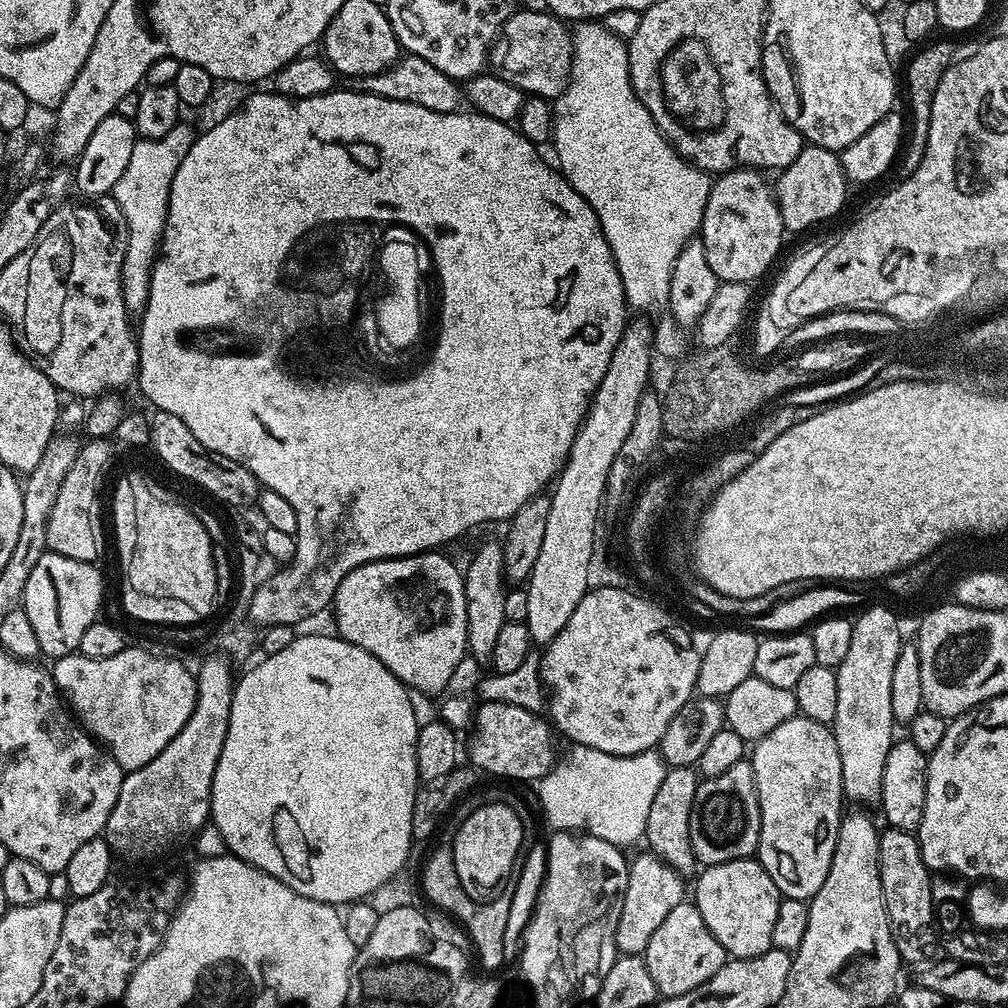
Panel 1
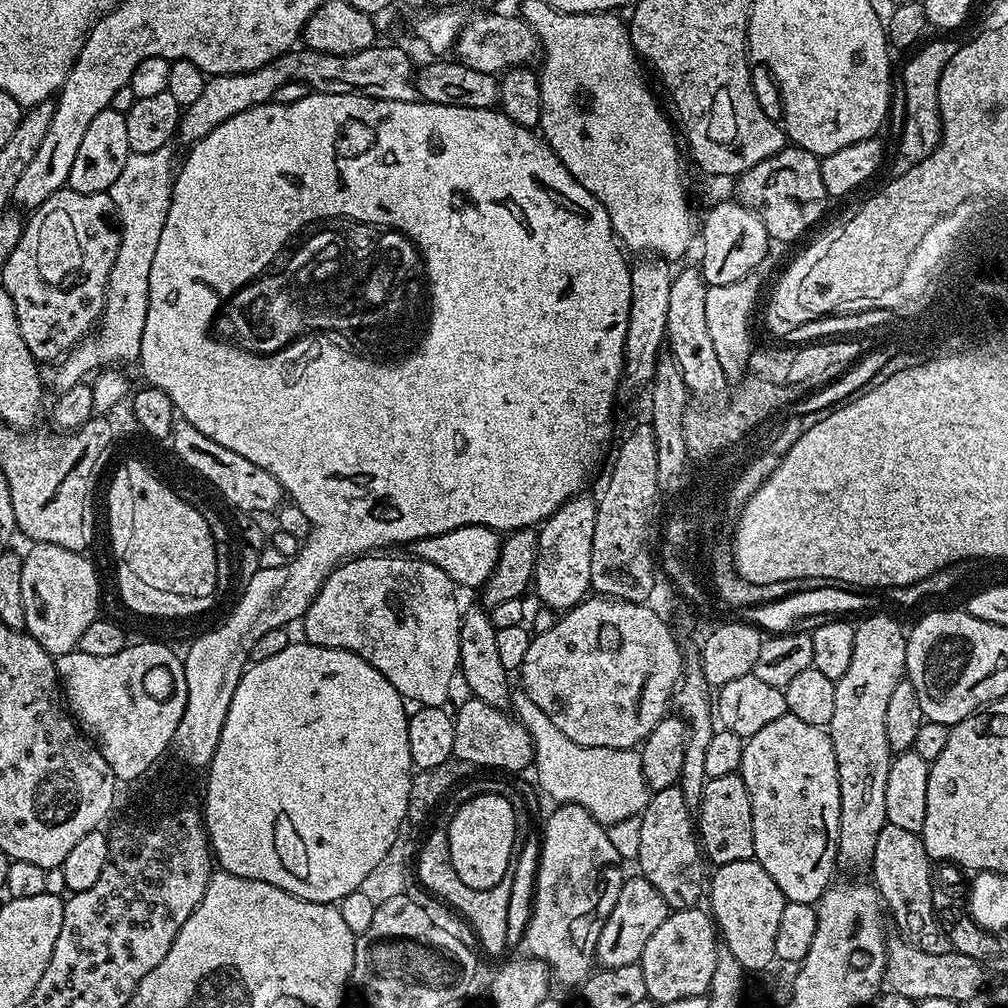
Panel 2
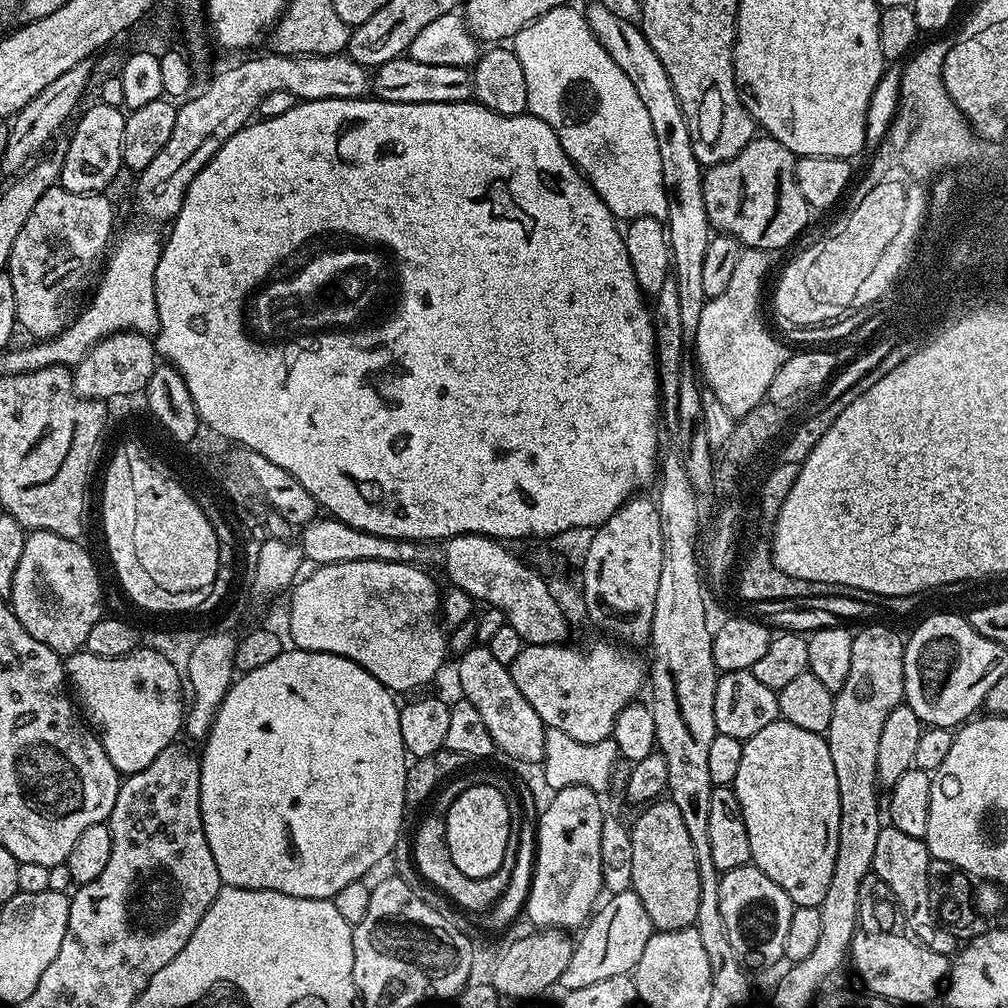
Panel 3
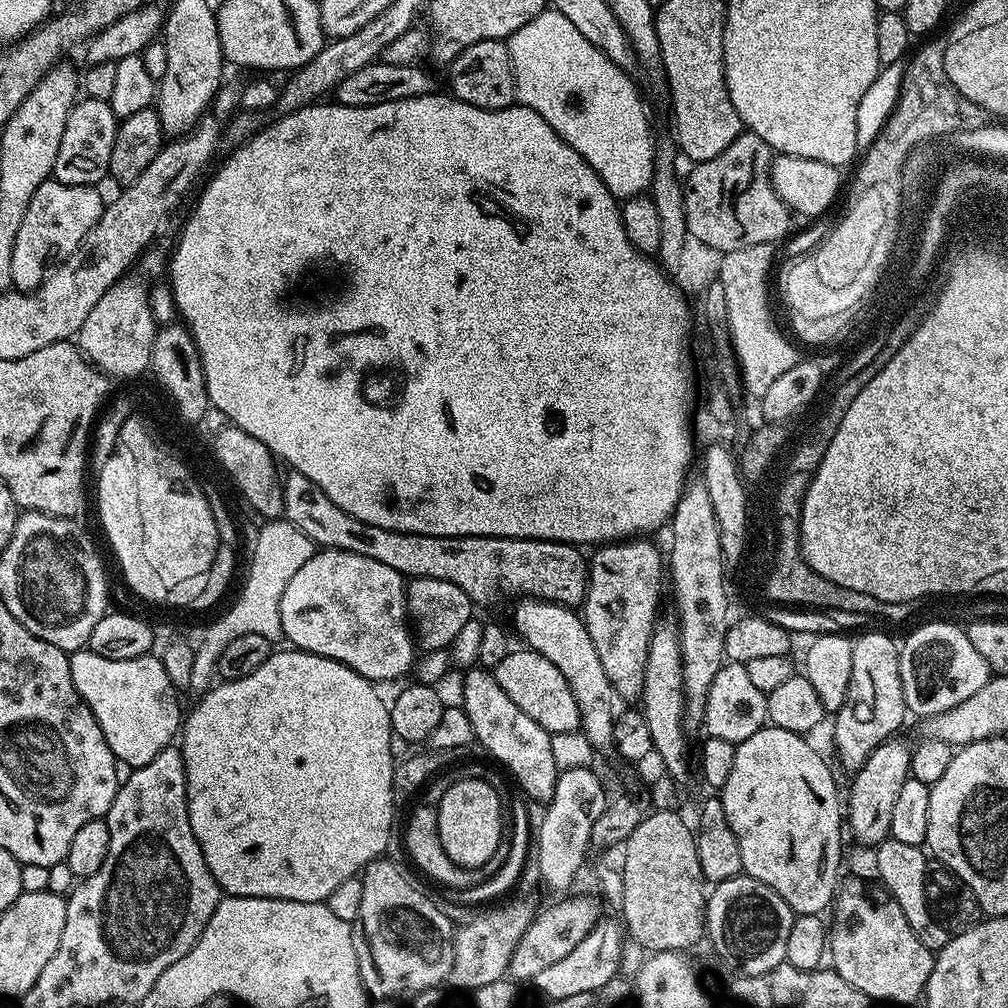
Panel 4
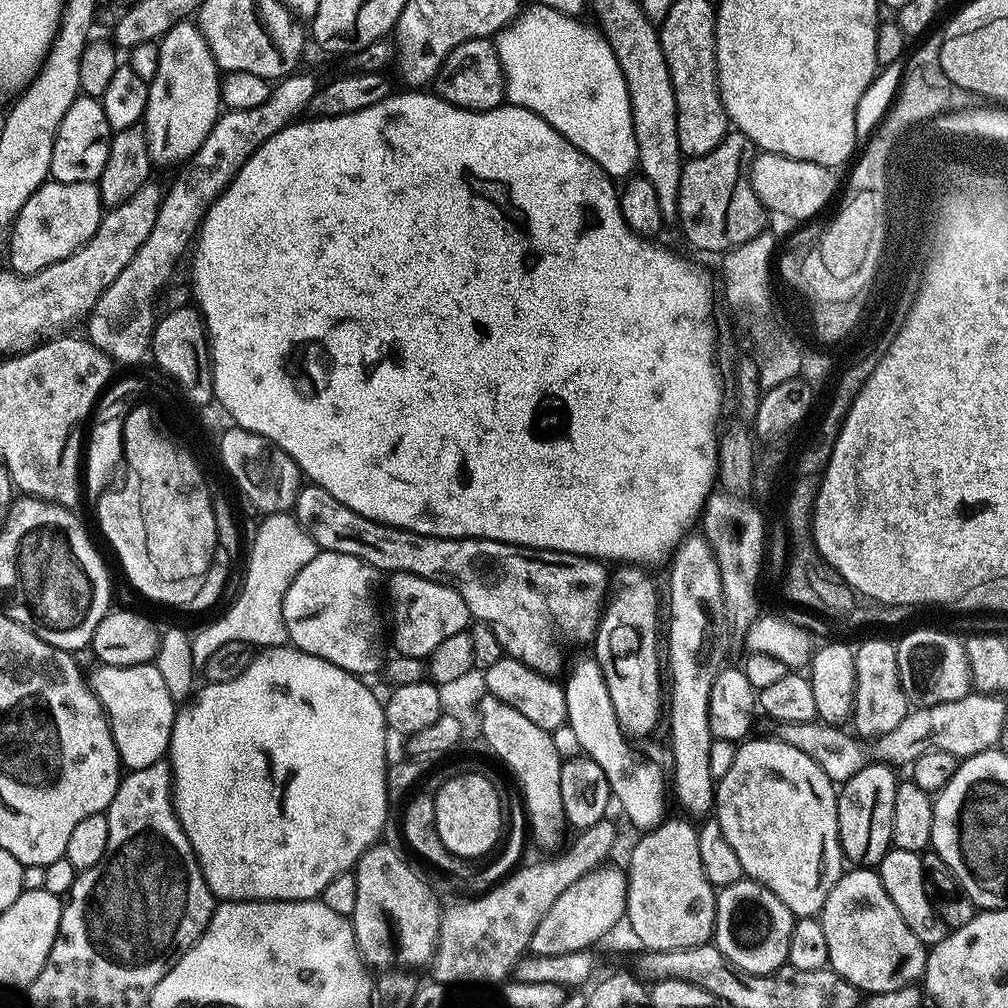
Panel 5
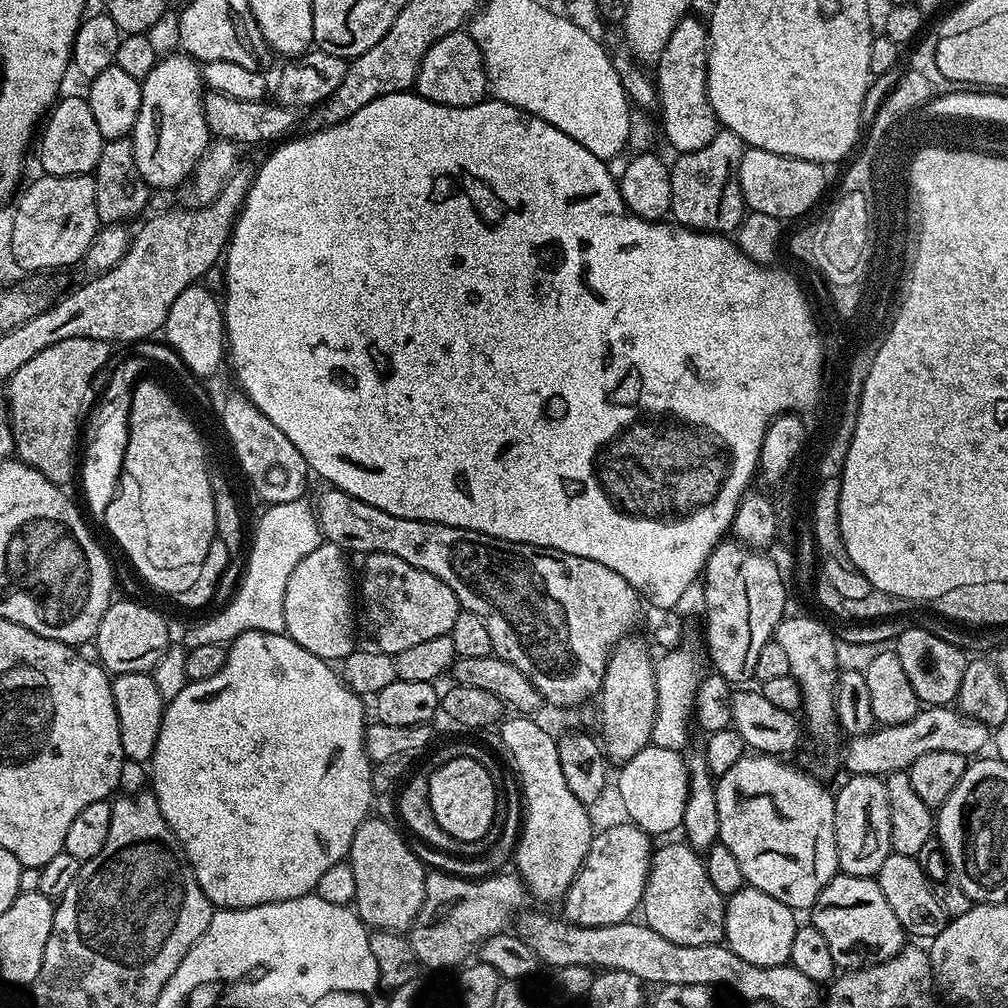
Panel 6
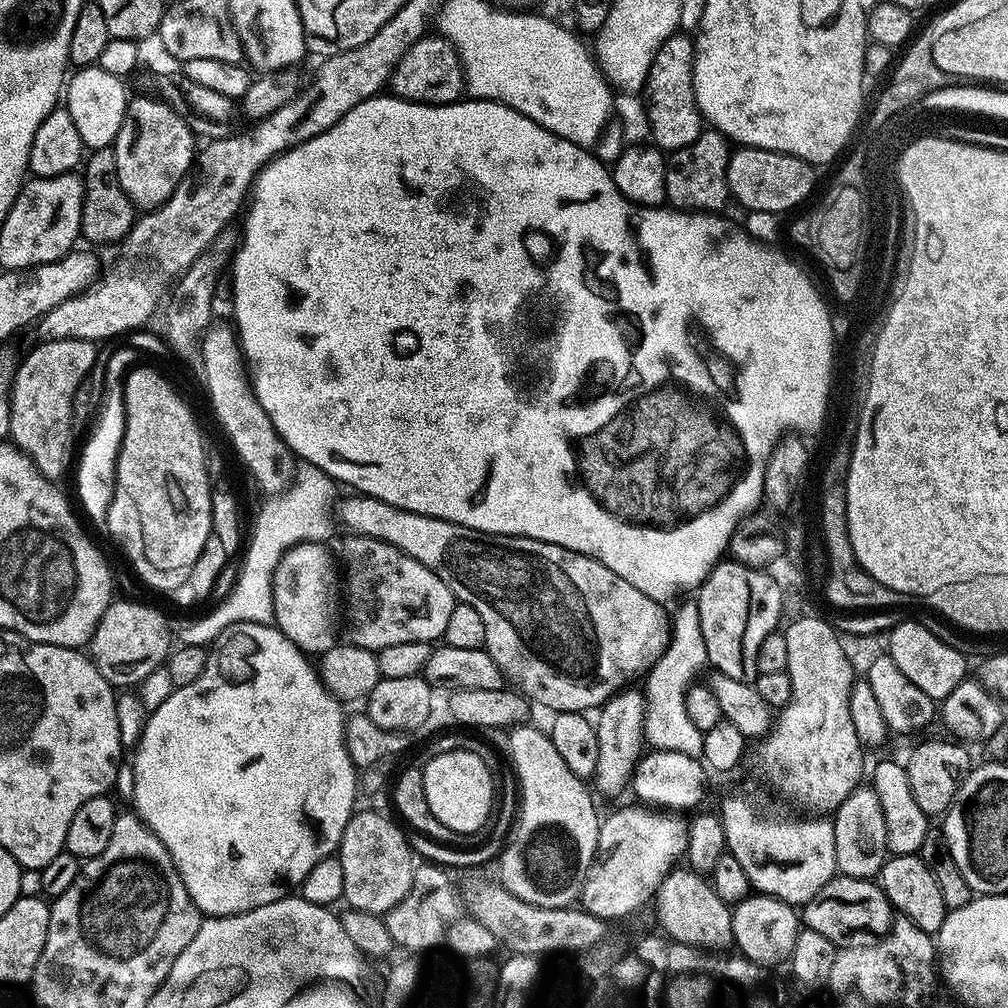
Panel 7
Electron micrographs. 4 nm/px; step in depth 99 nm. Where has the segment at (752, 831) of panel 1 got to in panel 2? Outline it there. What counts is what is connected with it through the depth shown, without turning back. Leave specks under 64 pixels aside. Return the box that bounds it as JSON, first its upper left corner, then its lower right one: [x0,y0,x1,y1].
[698,774,754,866]

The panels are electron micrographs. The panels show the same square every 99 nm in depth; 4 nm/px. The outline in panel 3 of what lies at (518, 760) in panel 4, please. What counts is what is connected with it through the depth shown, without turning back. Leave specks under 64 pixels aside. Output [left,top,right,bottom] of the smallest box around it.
[458,646,548,765]

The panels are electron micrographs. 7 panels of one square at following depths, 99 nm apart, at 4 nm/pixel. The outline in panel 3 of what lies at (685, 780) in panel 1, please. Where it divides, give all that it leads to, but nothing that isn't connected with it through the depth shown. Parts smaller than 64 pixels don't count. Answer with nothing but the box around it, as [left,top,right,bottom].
[631,800,700,932]

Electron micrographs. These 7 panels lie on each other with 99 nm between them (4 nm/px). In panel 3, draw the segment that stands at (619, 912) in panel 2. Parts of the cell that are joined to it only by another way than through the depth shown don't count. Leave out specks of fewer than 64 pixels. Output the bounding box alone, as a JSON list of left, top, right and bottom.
[559,890,653,990]

